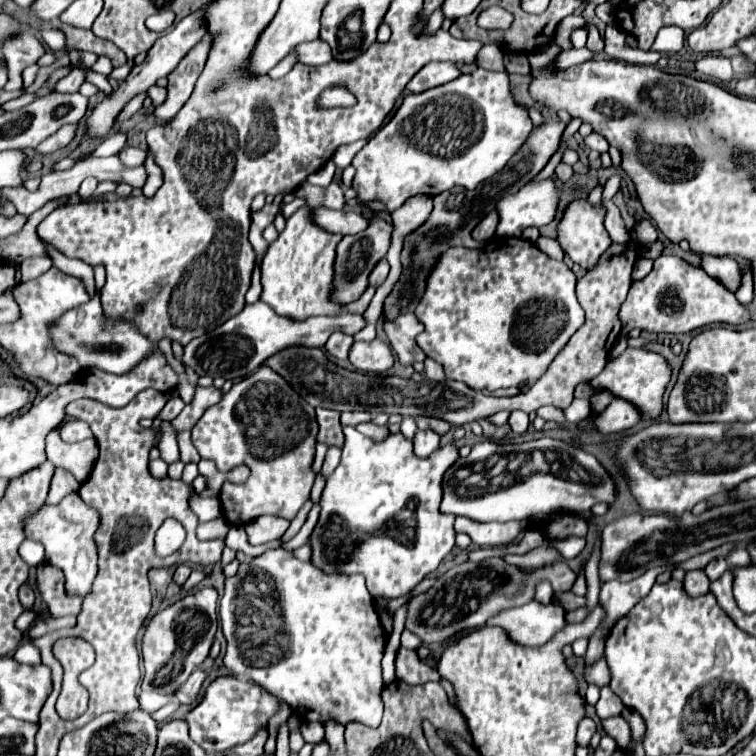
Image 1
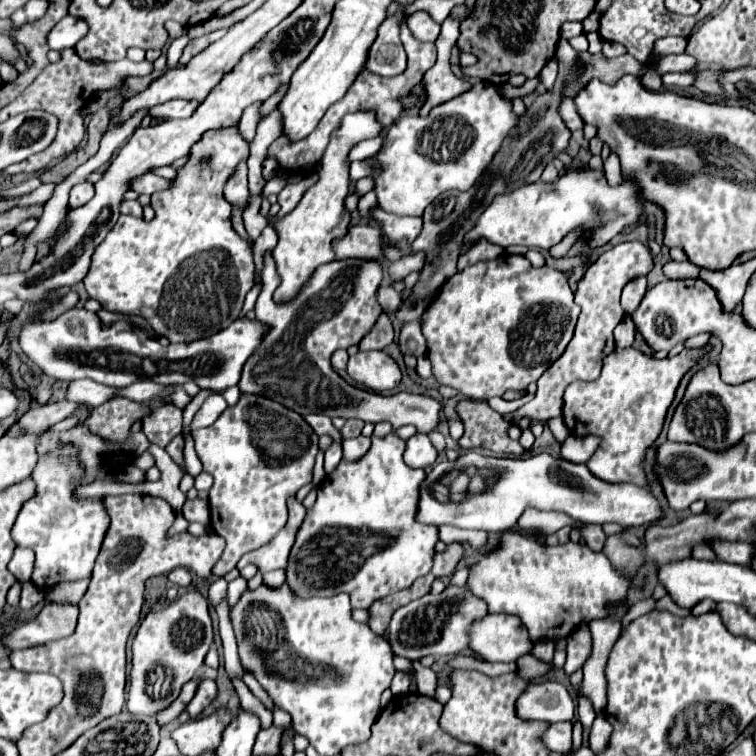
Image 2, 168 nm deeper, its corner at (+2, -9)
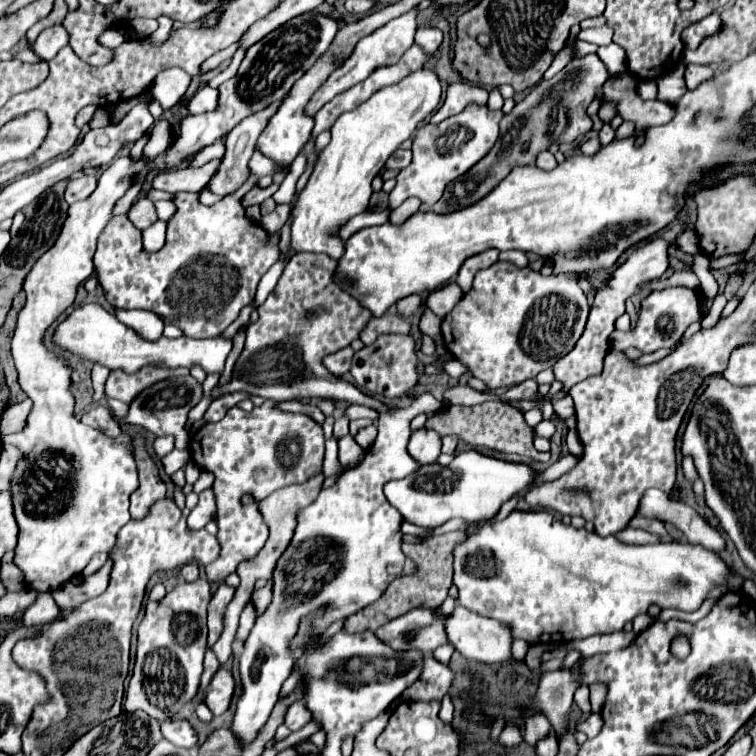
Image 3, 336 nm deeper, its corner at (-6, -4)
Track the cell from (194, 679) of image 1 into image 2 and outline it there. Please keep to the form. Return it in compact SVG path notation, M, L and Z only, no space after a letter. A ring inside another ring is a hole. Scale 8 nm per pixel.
M205 678L205 680L201 680L201 684L197 688L195 698L189 702L187 712L191 714L191 718L197 718L215 698L217 698L217 684L215 684L215 680Z

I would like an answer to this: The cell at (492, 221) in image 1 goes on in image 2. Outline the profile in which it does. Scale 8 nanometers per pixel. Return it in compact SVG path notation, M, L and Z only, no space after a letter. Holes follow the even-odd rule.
M479 240L477 244L473 244L465 254L461 254L459 256L459 260L457 260L457 272L459 270L463 270L465 266L469 266L469 264L477 264L477 262L481 262L481 260L495 260L497 256L501 256L503 254L503 248L501 246L495 246L495 244L491 244L491 242L483 242L483 240Z

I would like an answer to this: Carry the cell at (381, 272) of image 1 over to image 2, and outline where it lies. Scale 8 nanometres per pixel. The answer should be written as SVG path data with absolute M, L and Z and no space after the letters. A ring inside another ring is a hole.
M393 286L379 288L379 304L385 312L397 312L401 306L401 296L393 290Z

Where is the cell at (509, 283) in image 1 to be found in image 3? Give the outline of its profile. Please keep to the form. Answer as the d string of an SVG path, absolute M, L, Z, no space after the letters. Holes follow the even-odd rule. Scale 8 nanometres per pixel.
M497 261L495 265L481 269L475 275L471 291L467 291L449 315L441 323L441 335L447 351L465 365L465 369L481 379L491 391L509 389L527 379L533 379L543 369L553 367L561 357L565 357L581 337L589 315L589 303L575 277L569 275L541 275L527 267L517 267L515 263Z

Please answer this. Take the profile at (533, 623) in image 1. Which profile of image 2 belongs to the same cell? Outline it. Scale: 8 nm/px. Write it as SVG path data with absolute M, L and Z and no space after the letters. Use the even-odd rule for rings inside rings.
M489 614L481 620L475 620L469 628L469 650L481 660L487 662L515 662L519 656L529 654L533 642L529 640L527 630L519 622L517 616L509 614Z

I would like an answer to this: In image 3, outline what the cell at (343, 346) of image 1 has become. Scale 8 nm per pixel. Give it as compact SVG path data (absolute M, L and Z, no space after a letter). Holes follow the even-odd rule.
M345 347L345 349L339 349L339 351L335 351L335 353L331 353L323 363L327 363L327 369L331 371L331 373L335 373L337 377L341 377L343 373L347 373L349 371L349 367L351 367L351 359L353 359L353 349L351 347Z

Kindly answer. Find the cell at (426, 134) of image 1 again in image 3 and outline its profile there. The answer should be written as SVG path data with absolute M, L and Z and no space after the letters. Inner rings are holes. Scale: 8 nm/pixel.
M471 103L461 113L443 119L439 125L425 123L417 127L413 137L413 161L397 175L397 183L389 193L389 205L395 209L407 197L419 197L423 203L433 205L441 199L443 189L455 177L467 173L475 163L479 163L495 145L499 137L499 121L503 119L503 111L493 111L487 105Z

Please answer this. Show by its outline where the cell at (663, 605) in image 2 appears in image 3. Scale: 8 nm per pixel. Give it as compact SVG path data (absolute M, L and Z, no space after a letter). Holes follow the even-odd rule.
M639 613L635 619L633 619L633 631L635 633L641 633L643 629L647 629L651 623L655 623L657 617L649 615L649 613Z

